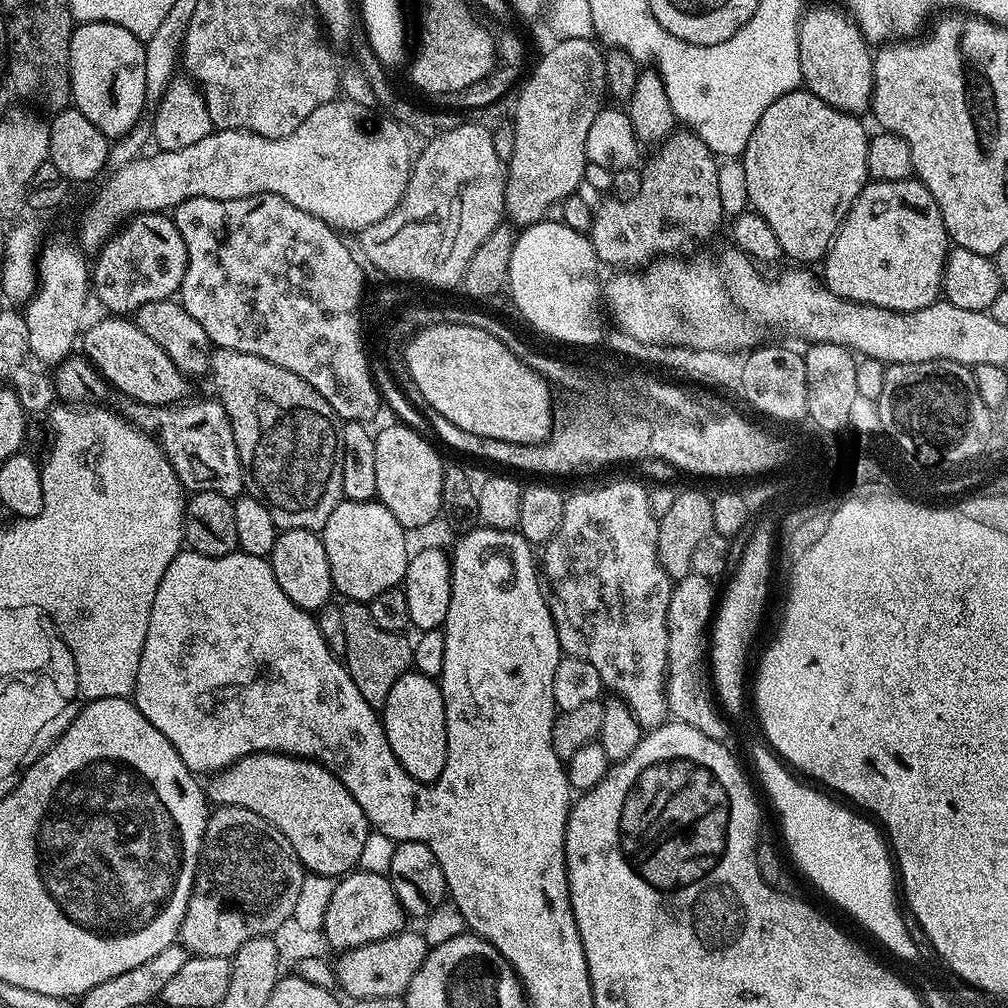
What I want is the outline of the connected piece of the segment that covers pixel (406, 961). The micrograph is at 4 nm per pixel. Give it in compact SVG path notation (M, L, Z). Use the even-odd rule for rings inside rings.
M420 930L396 932L385 940L375 940L372 944L341 951L337 955L340 957L334 960L339 991L344 991L352 1000L383 996L403 997L429 951L429 946L424 941L424 933Z

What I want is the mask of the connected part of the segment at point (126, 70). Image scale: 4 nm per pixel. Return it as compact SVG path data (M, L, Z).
M110 22L77 23L72 29L70 38L70 58L68 59L68 73L72 83L71 103L102 134L109 138L125 136L145 115L144 107L149 103L146 98L146 50L145 41L134 38L130 30L122 30L122 26Z

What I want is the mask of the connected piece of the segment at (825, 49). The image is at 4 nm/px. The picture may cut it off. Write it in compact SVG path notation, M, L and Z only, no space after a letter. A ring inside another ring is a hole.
M839 7L811 8L801 15L798 34L798 62L802 66L803 87L840 112L867 113L872 102L874 55L869 41L864 39L855 20Z

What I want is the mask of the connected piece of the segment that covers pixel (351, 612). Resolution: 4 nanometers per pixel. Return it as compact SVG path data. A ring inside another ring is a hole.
M348 600L340 604L340 609L342 610L342 627L346 633L346 650L342 655L342 663L347 668L354 686L358 686L358 694L362 694L362 698L366 698L366 702L370 702L372 708L383 709L386 698L390 694L390 686L394 686L394 682L398 682L398 678L403 672L412 668L412 644L410 640L407 640L407 635L382 630L382 626L377 626L374 618L370 618L367 603Z

